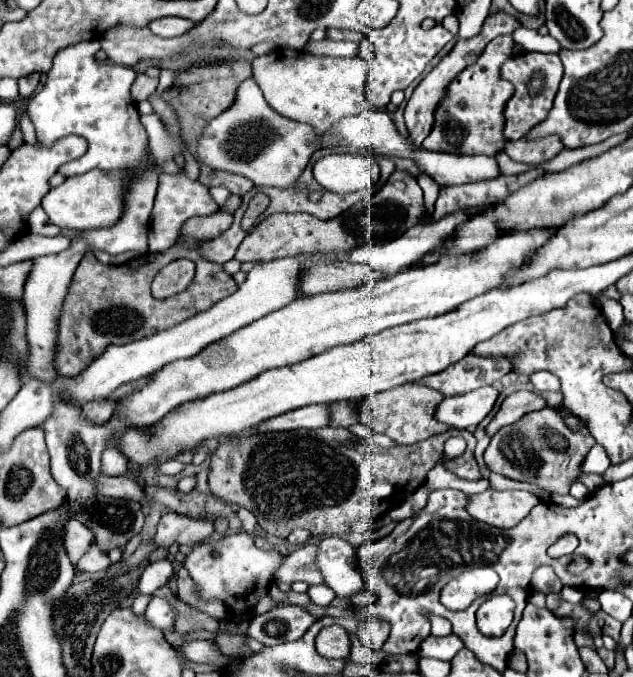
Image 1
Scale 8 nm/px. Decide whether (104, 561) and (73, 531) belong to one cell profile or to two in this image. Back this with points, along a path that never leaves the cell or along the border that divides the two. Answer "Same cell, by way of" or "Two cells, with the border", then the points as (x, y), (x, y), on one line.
Two cells, with the border (75, 565), (78, 563), (78, 560), (80, 560), (80, 558), (88, 551), (88, 548), (90, 548), (92, 542), (95, 539)

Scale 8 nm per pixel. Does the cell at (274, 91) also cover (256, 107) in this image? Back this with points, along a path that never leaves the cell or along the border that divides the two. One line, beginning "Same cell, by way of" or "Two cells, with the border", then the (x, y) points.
Two cells, with the border (253, 77), (256, 79), (268, 106), (274, 112), (277, 112), (285, 119), (308, 125), (322, 136)

